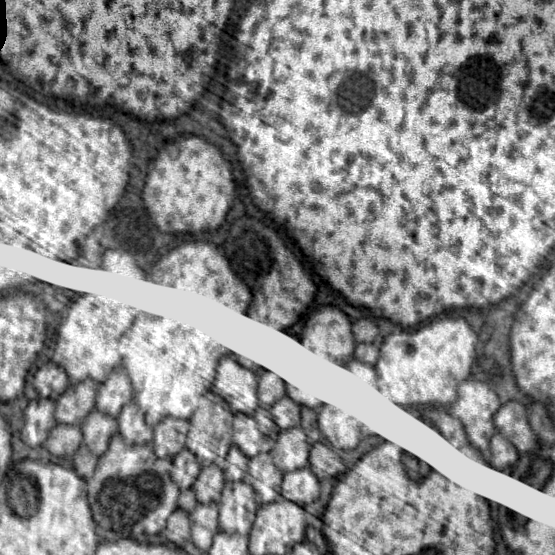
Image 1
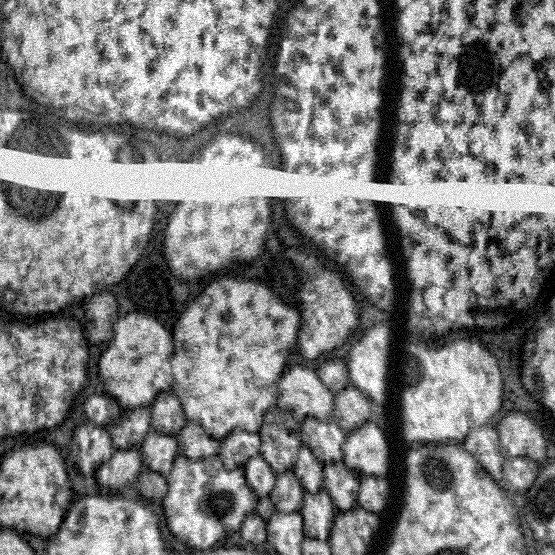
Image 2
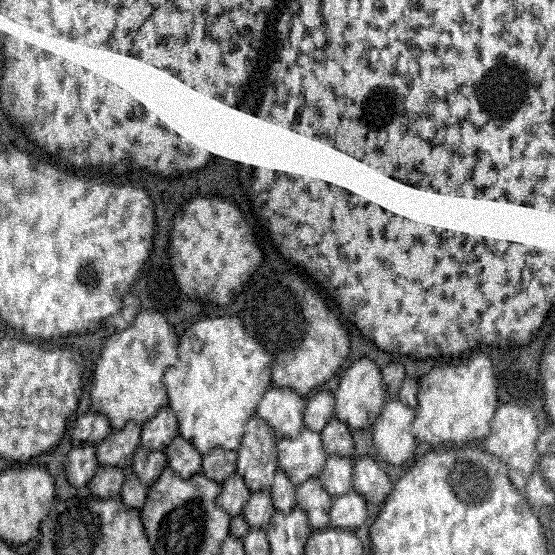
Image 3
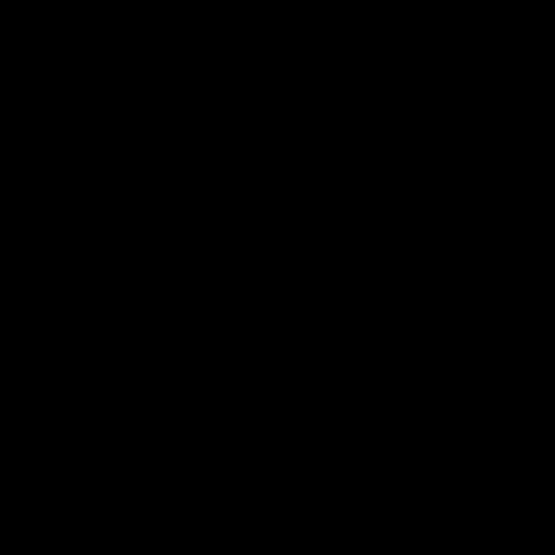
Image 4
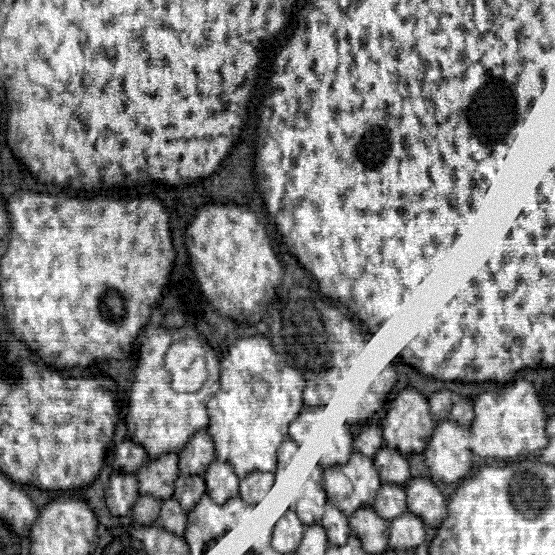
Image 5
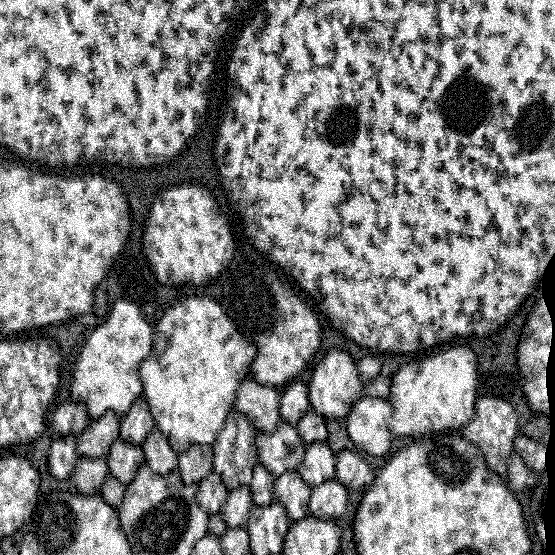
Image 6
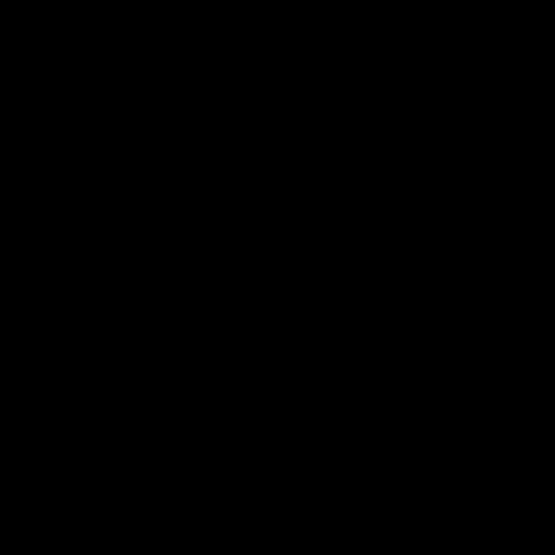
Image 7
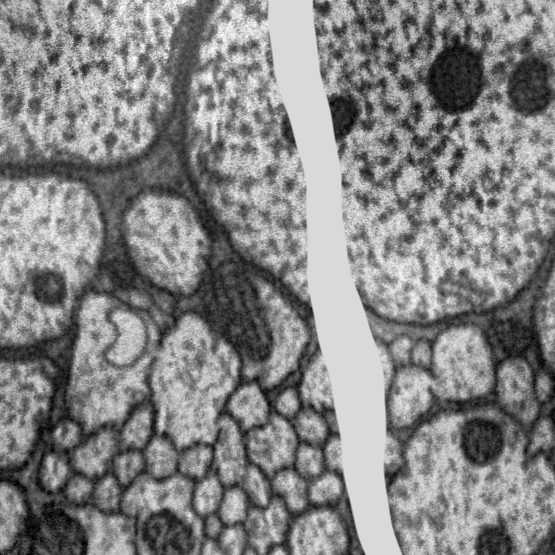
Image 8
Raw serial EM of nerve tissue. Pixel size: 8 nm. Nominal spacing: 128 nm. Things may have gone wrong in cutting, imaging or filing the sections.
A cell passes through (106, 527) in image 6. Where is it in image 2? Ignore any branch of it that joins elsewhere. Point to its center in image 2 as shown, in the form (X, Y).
(105, 547)

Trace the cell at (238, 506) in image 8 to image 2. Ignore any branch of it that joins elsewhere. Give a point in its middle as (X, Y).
(287, 497)

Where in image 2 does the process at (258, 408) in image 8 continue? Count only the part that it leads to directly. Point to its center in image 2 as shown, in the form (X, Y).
(301, 393)

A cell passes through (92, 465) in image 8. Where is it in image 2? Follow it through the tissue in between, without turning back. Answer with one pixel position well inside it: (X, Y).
(130, 434)

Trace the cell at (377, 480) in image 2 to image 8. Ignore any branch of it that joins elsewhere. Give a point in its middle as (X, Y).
(325, 491)

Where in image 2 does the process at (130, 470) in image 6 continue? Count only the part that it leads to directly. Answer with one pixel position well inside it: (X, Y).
(160, 449)

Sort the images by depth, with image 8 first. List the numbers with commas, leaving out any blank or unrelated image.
8, 5, 3, 6, 1, 2

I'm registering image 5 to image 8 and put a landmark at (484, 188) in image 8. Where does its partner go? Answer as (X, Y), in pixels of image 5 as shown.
(545, 247)

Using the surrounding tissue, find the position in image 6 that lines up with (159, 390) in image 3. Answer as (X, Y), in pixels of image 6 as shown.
(138, 384)

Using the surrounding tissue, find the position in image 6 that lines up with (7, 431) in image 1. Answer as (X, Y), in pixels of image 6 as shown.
(32, 465)

